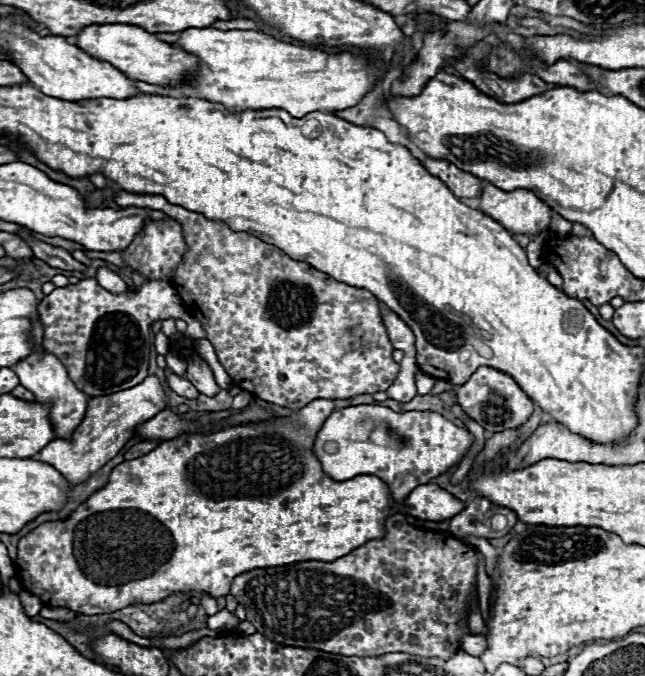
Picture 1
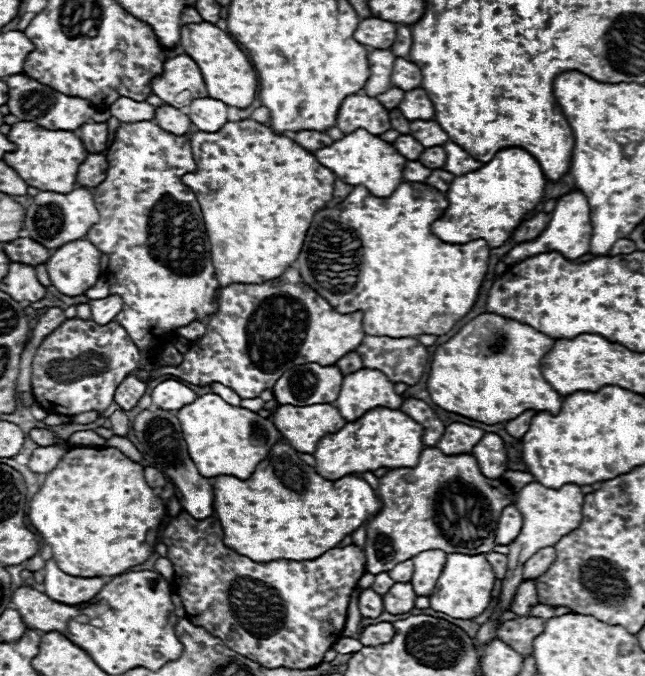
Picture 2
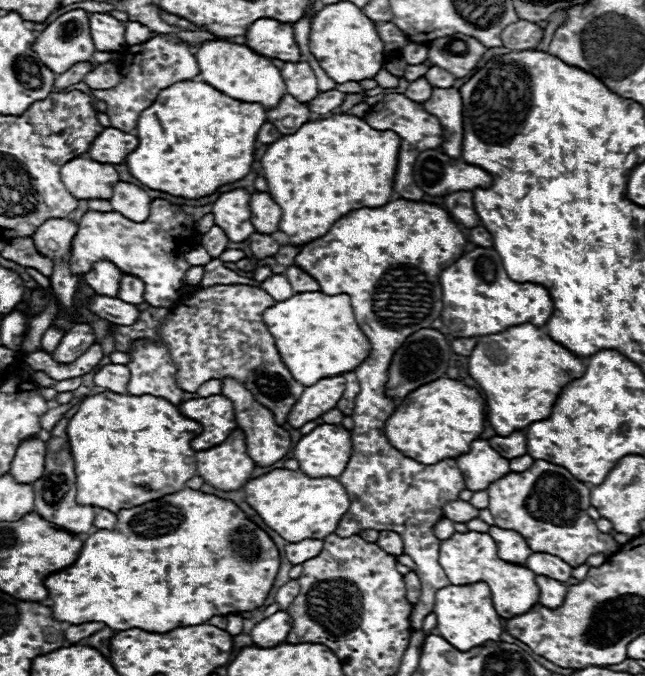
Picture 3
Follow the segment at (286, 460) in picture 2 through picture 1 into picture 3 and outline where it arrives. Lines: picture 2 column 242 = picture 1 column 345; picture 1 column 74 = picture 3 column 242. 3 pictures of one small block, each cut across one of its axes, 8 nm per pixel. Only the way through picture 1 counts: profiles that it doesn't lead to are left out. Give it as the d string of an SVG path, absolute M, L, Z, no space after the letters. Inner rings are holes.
M182 488L160 500L120 510L116 518L120 532L98 530L96 534L90 534L78 560L44 580L44 586L54 600L52 612L56 620L70 624L104 622L112 630L142 628L148 632L168 632L178 624L204 624L212 616L252 612L260 608L280 568L280 552L274 540L252 522L240 506L214 494Z

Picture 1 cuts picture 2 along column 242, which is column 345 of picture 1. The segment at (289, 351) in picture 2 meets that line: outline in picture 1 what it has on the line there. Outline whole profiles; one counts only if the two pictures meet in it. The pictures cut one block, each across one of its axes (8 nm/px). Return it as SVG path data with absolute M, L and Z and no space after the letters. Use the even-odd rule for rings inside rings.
M114 190L114 202L122 208L128 208L128 206L136 206L136 208L152 208L152 210L160 210L164 212L166 216L174 218L176 222L182 224L182 230L184 230L184 240L188 244L188 252L184 256L184 264L180 264L176 268L176 276L172 280L172 286L178 290L180 298L182 298L182 304L186 306L186 310L202 324L202 328L206 330L206 338L212 342L214 350L216 350L216 356L218 356L218 362L224 366L224 370L228 372L228 376L232 378L232 382L236 386L240 386L242 390L250 390L256 398L260 400L266 400L270 404L276 404L276 406L284 406L284 408L290 408L290 410L300 410L304 408L308 402L312 400L318 400L318 398L352 398L352 396L358 396L358 394L376 394L376 392L384 392L392 382L394 378L398 376L398 362L392 360L392 342L388 338L388 332L384 328L384 322L382 322L382 316L378 312L378 300L368 292L368 290L360 290L360 288L354 288L354 286L348 286L344 282L338 282L318 270L314 270L310 264L306 262L300 262L300 260L292 260L290 256L286 256L284 252L280 252L280 248L248 234L248 232L236 232L232 228L228 228L228 224L220 222L220 220L208 220L204 214L200 212L190 212L190 210L184 210L182 206L174 206L170 202L166 202L166 198L162 196L138 196L138 194L130 194L130 192L124 192L124 190Z

